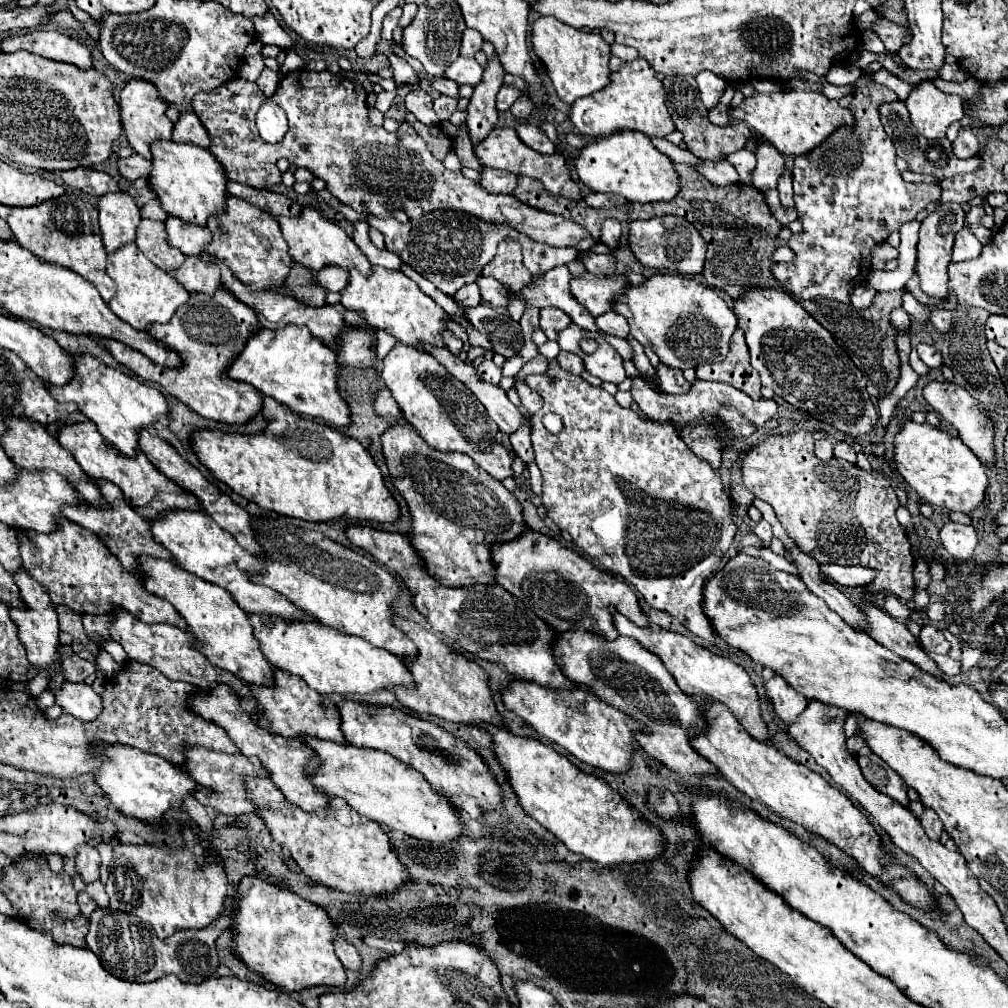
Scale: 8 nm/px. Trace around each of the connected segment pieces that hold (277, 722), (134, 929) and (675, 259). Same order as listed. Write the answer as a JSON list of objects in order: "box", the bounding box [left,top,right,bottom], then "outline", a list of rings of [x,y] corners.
[{"box":[251,668,349,744],"outline":[[[275,668],[275,686],[265,688],[265,686],[251,686],[253,698],[257,698],[259,706],[263,708],[263,716],[259,718],[261,726],[267,726],[271,732],[285,736],[285,738],[295,738],[301,740],[305,736],[309,738],[319,738],[319,740],[333,740],[337,744],[349,744],[341,732],[341,714],[337,706],[327,706],[323,702],[323,696],[305,686],[301,678],[293,678],[291,674],[285,674],[285,670]]]},{"box":[87,908,221,982],"outline":[[[97,908],[91,914],[91,928],[87,934],[87,948],[101,960],[103,968],[121,980],[129,982],[149,982],[165,974],[175,974],[183,982],[203,982],[215,976],[217,952],[215,940],[221,934],[221,926],[213,924],[205,930],[183,930],[167,940],[159,940],[155,930],[141,922],[135,914],[119,910]]]},{"box":[629,216,705,274],"outline":[[[657,216],[651,220],[635,220],[629,230],[629,246],[635,258],[647,268],[665,268],[681,274],[701,274],[705,264],[705,240],[693,224],[681,216]]]}]

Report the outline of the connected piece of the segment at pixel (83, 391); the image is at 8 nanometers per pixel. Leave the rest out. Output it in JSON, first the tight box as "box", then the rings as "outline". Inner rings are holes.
{"box":[49,354,169,458],"outline":[[[91,354],[75,356],[75,376],[65,386],[49,386],[53,390],[53,398],[59,402],[75,402],[79,410],[95,422],[97,430],[107,438],[113,446],[117,446],[125,456],[135,458],[139,450],[139,432],[153,426],[159,416],[169,418],[169,406],[165,396],[141,380],[123,374],[121,370],[109,368],[99,358]]]}

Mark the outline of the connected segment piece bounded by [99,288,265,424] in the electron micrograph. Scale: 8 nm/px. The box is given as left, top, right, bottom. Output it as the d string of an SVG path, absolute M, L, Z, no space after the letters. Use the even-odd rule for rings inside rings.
M225 288L217 290L217 294L191 294L191 300L173 314L173 318L167 324L153 326L153 330L147 330L153 338L159 342L165 342L171 350L175 350L183 358L183 368L171 370L163 366L153 364L143 354L137 354L137 350L131 350L129 346L113 340L101 340L99 344L111 350L117 362L125 364L129 370L133 370L143 380L157 382L163 386L173 398L187 404L191 410L195 410L199 416L221 422L221 424L247 424L253 420L261 408L263 408L263 394L247 386L245 382L233 380L227 370L233 364L233 360L243 352L249 338L259 330L259 318L253 308L245 306L243 302L237 302L233 294L227 294Z

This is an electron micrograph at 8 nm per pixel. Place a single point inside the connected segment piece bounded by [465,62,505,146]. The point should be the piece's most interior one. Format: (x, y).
(482, 116)

